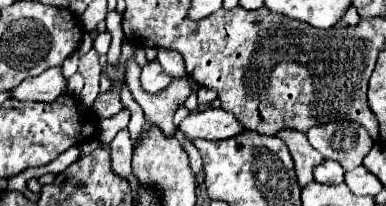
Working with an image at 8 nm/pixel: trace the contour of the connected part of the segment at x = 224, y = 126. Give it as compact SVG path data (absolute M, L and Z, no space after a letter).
M205 109L205 111L191 111L179 125L179 129L187 135L187 139L229 139L237 135L243 127L235 119L235 115L223 109Z

